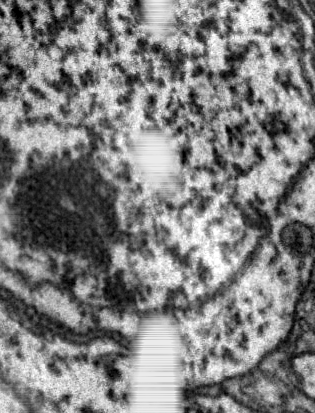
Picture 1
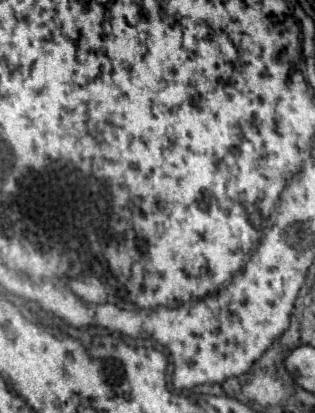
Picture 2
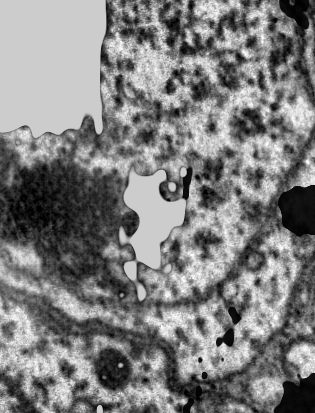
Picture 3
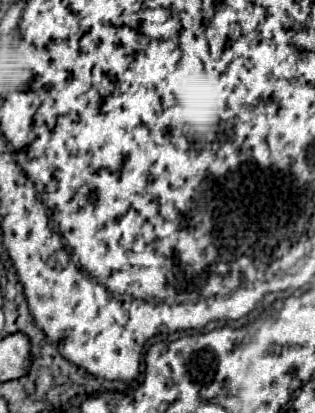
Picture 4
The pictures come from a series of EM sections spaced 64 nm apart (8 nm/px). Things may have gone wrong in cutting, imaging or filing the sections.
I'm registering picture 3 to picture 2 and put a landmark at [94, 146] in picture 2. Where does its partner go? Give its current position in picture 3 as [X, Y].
[94, 146]

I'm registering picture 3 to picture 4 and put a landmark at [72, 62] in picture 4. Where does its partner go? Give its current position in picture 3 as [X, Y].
[242, 62]

